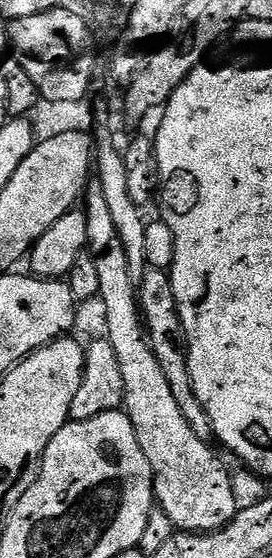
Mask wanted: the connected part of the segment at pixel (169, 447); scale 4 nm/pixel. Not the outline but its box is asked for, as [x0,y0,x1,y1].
[82,178,237,532]

